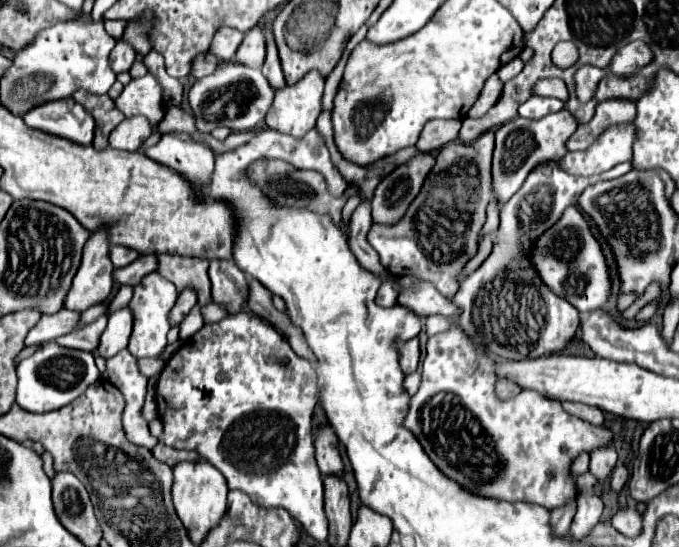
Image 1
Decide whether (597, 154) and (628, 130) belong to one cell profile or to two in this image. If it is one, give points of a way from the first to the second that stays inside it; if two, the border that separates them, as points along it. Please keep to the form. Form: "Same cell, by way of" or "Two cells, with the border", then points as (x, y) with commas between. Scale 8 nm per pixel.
Same cell, by way of (626, 138)

